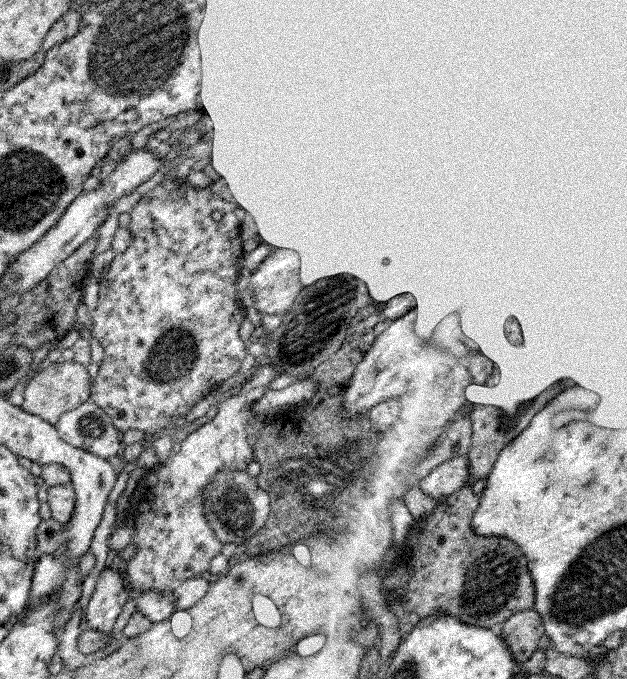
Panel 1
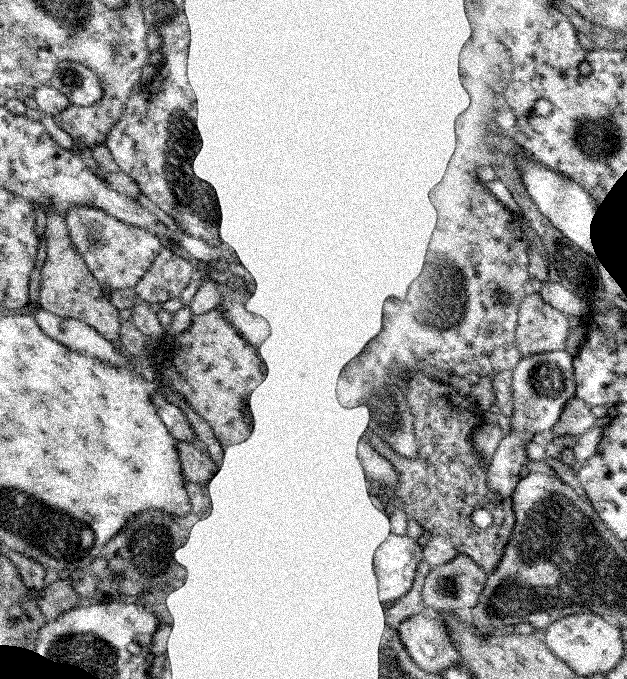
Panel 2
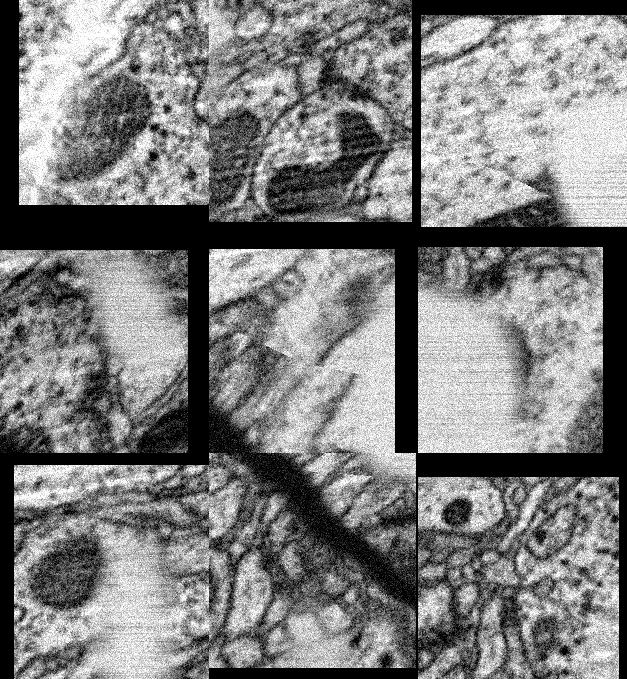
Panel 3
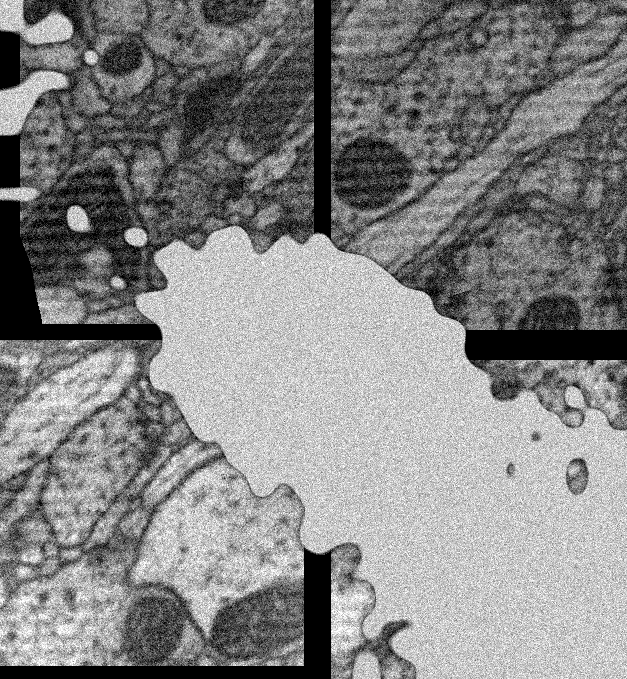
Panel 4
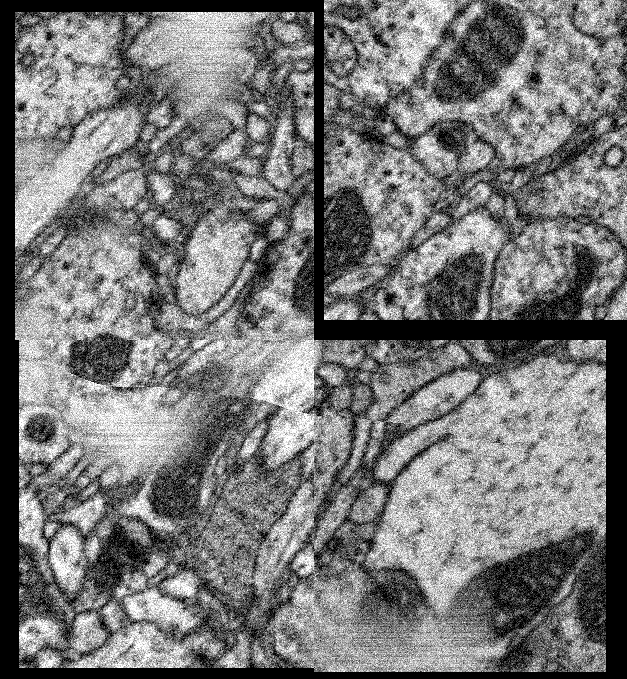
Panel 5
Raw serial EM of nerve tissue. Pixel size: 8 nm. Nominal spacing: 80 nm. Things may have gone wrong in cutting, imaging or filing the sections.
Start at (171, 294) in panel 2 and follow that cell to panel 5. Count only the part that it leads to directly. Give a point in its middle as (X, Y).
(340, 349)

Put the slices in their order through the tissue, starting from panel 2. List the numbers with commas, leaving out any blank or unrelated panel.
2, 4, 5, 3, 1

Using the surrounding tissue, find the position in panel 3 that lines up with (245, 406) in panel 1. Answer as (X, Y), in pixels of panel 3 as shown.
(351, 487)

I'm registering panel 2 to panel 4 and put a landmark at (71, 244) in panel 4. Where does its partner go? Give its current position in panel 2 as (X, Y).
(572, 568)

